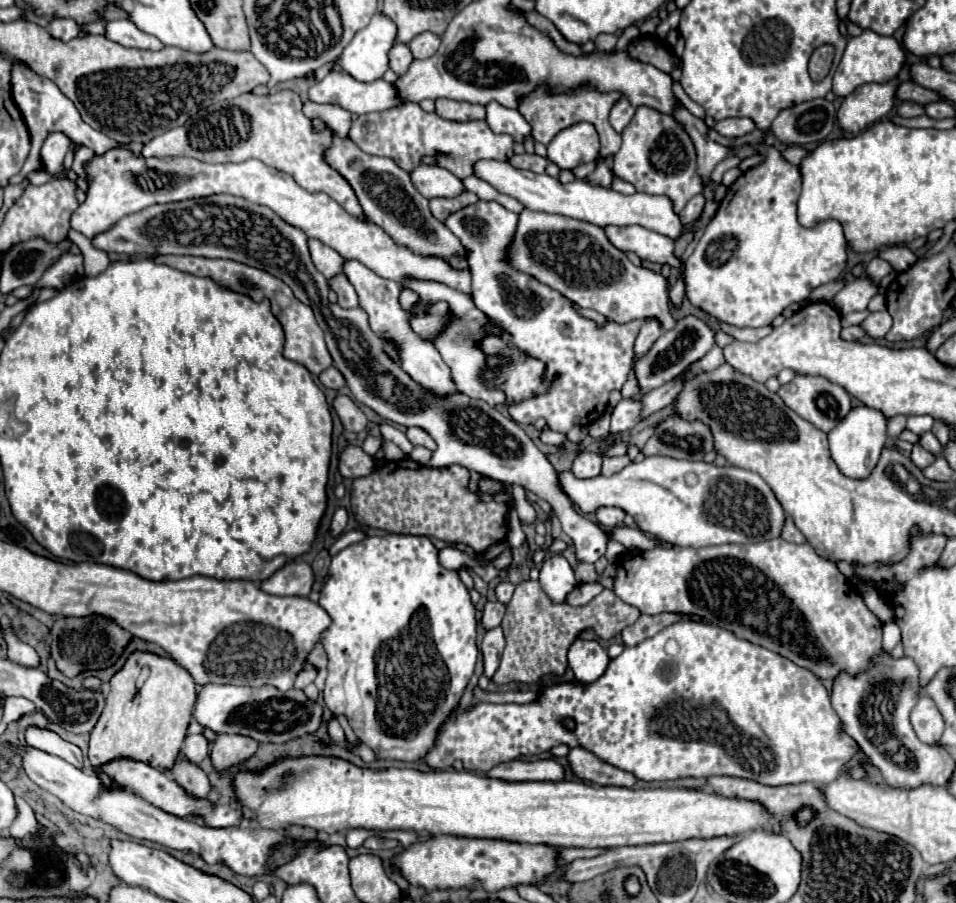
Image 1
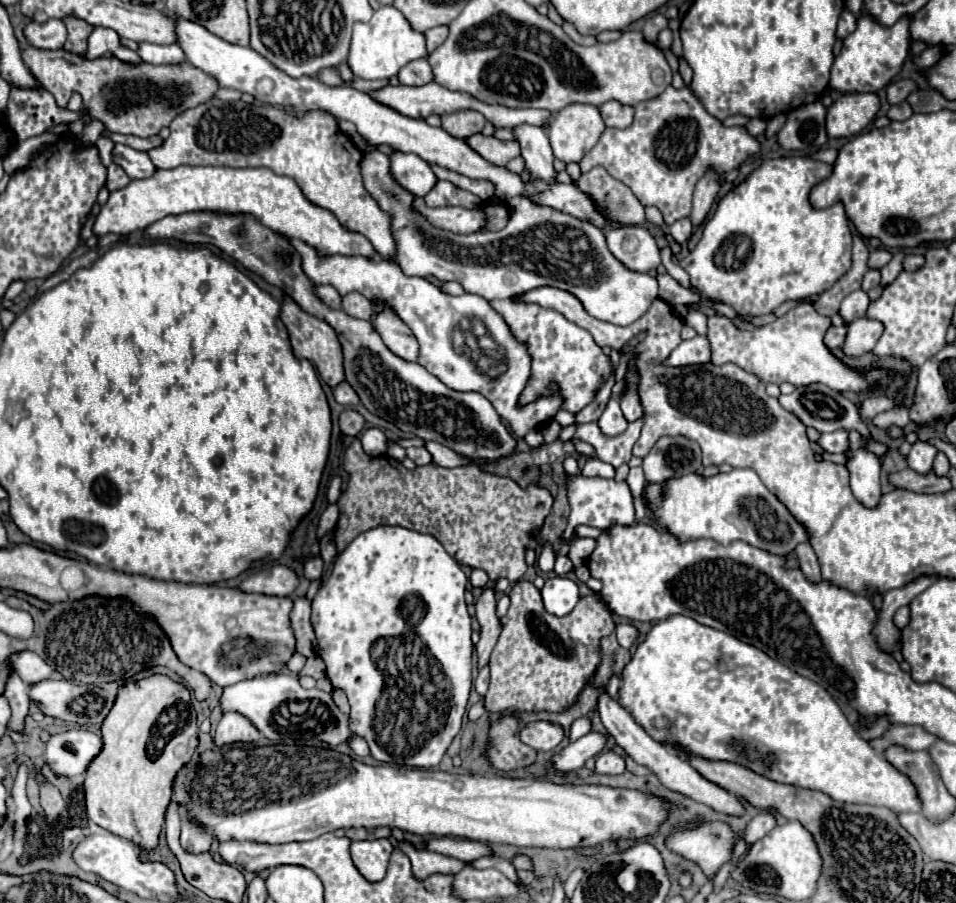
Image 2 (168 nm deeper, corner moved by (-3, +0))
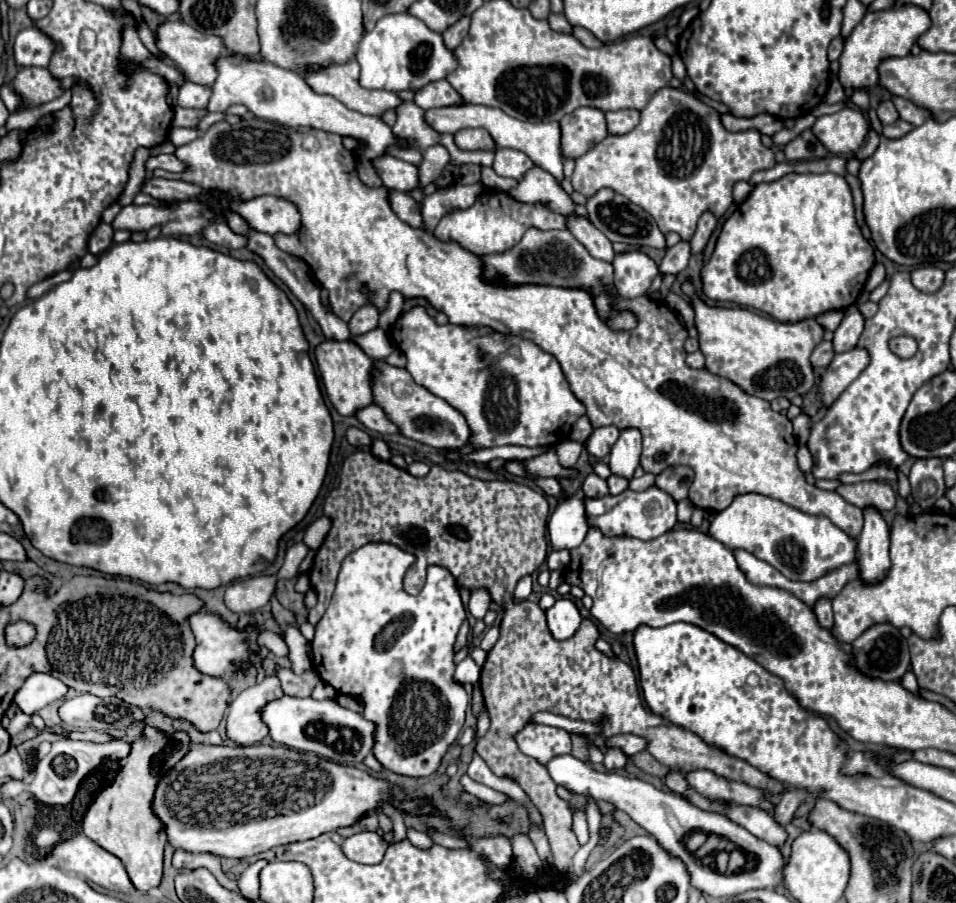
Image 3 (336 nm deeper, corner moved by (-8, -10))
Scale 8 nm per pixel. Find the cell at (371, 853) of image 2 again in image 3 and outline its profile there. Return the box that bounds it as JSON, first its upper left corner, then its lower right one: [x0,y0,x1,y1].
[340,831,388,863]

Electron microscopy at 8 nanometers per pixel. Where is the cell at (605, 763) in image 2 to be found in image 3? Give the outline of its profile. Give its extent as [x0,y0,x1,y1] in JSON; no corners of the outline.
[604,747,628,771]

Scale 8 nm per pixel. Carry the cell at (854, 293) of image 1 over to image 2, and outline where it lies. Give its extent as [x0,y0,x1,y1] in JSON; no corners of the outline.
[839,289,871,323]

